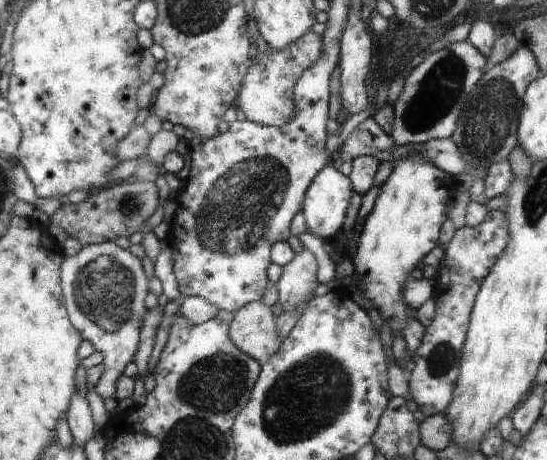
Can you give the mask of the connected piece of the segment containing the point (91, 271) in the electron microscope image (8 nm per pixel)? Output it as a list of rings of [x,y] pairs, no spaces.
[[[115,242],[84,245],[83,250],[67,257],[62,266],[63,290],[71,320],[84,338],[105,355],[106,369],[95,386],[104,400],[118,397],[119,378],[127,366],[136,362],[143,338],[149,296],[149,278],[143,260]]]

